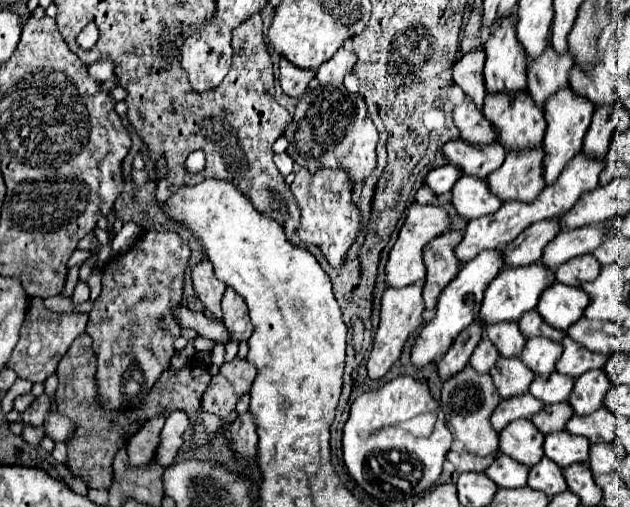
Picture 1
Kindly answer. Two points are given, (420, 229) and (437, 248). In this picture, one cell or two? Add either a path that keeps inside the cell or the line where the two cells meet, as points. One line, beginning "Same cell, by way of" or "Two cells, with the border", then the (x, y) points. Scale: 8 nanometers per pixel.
Two cells, with the border (425, 280), (426, 264), (424, 263), (423, 250), (425, 250), (426, 245), (432, 239), (438, 238), (449, 231)

